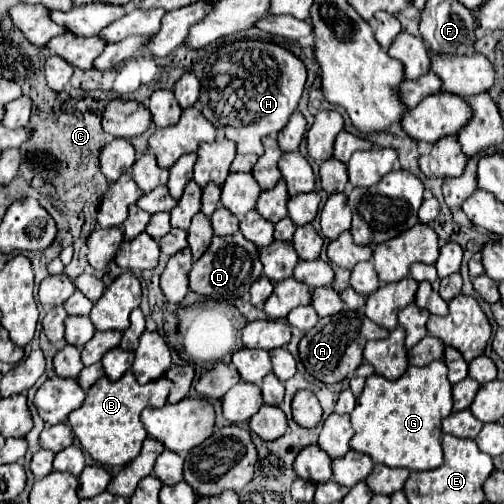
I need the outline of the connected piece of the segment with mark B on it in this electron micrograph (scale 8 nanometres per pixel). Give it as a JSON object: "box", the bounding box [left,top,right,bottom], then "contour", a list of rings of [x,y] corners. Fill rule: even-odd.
{"box":[68,370,170,466],"contour":[[[128,370],[120,380],[112,382],[106,376],[102,376],[86,394],[86,400],[80,408],[76,408],[70,416],[68,422],[72,426],[74,436],[80,440],[84,450],[100,464],[104,466],[124,466],[132,462],[144,438],[148,436],[142,422],[140,422],[140,412],[144,408],[160,408],[166,404],[170,392],[170,380],[166,376],[152,380],[148,384],[138,384],[132,370]],[[158,404],[158,406],[152,406]]]}

